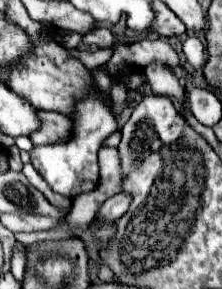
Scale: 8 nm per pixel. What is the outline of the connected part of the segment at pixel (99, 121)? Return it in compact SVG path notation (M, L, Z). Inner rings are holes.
M87 98L77 102L77 112L71 116L73 120L73 138L65 144L51 146L35 146L31 150L31 164L35 170L47 180L47 184L59 192L61 196L75 198L87 190L95 190L99 184L99 164L97 152L107 136L117 130L115 116L109 106L101 104L97 98Z

